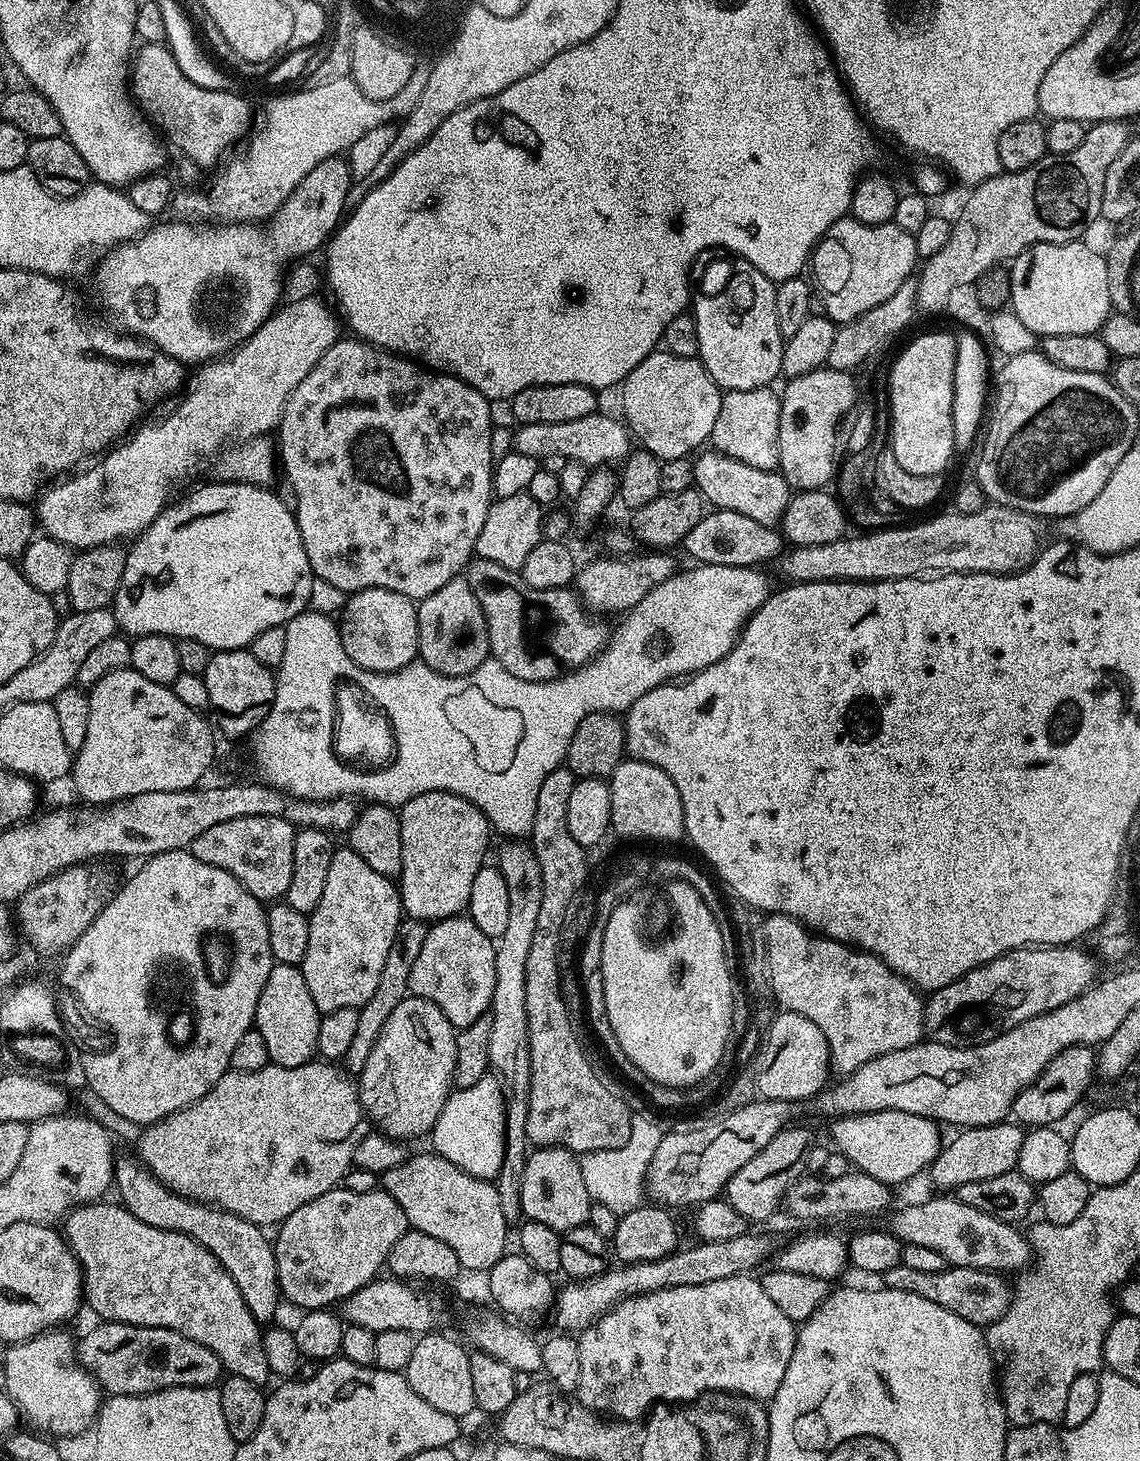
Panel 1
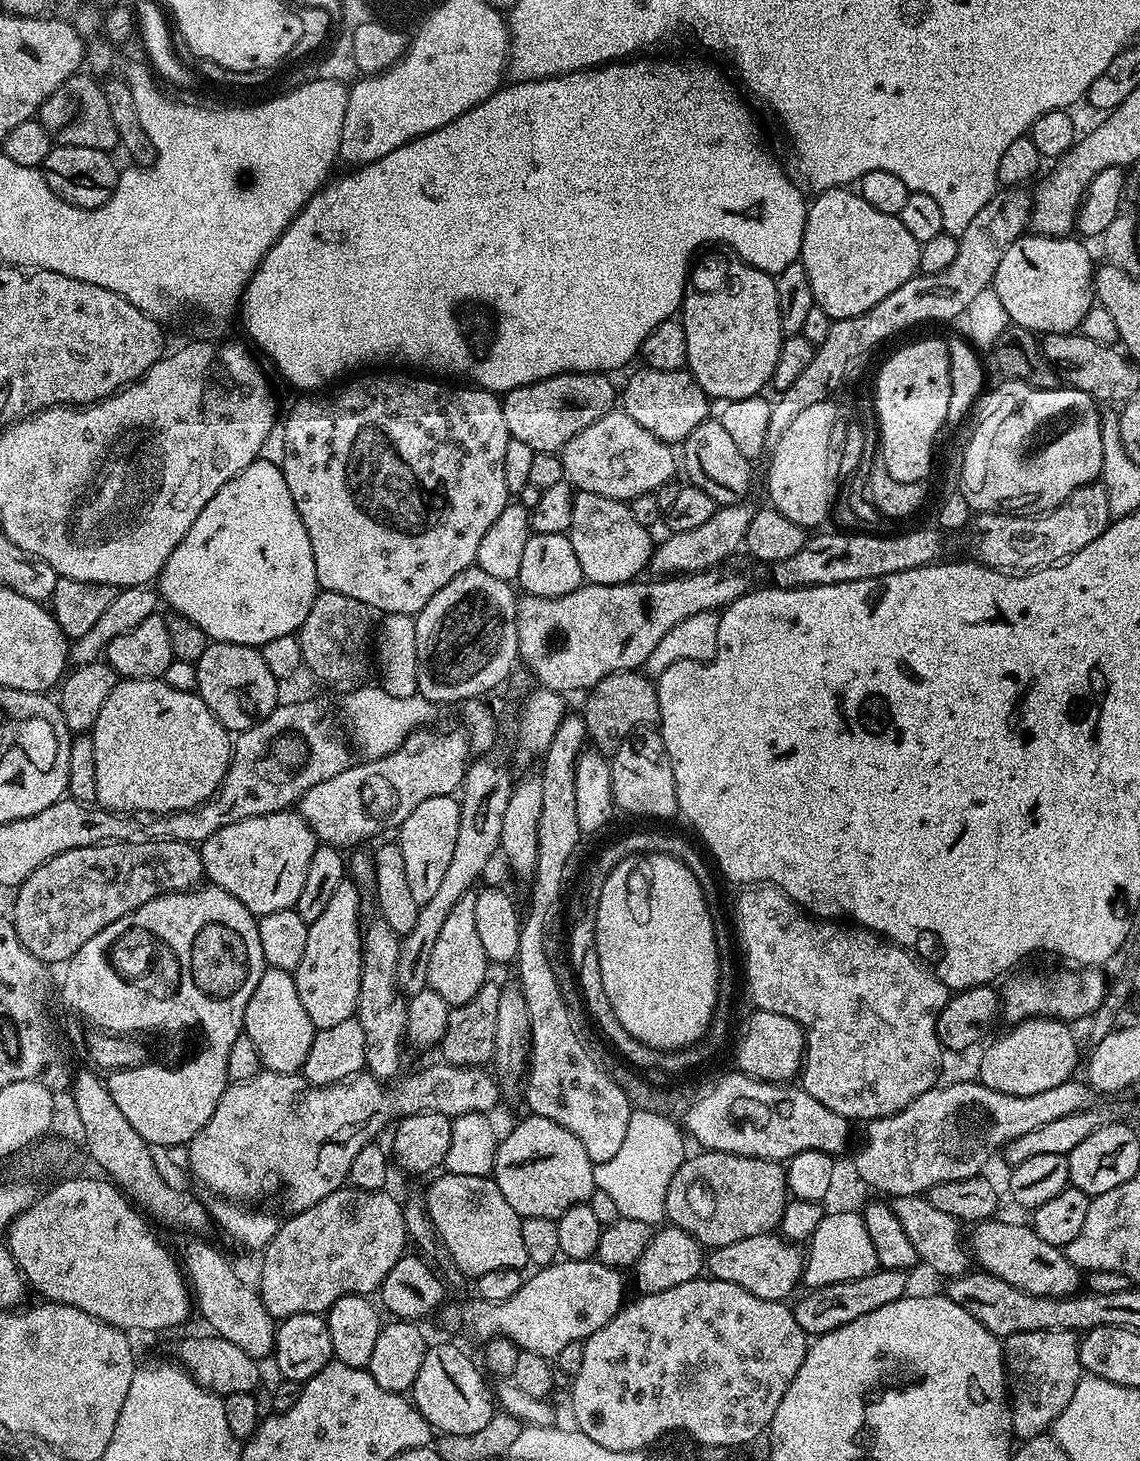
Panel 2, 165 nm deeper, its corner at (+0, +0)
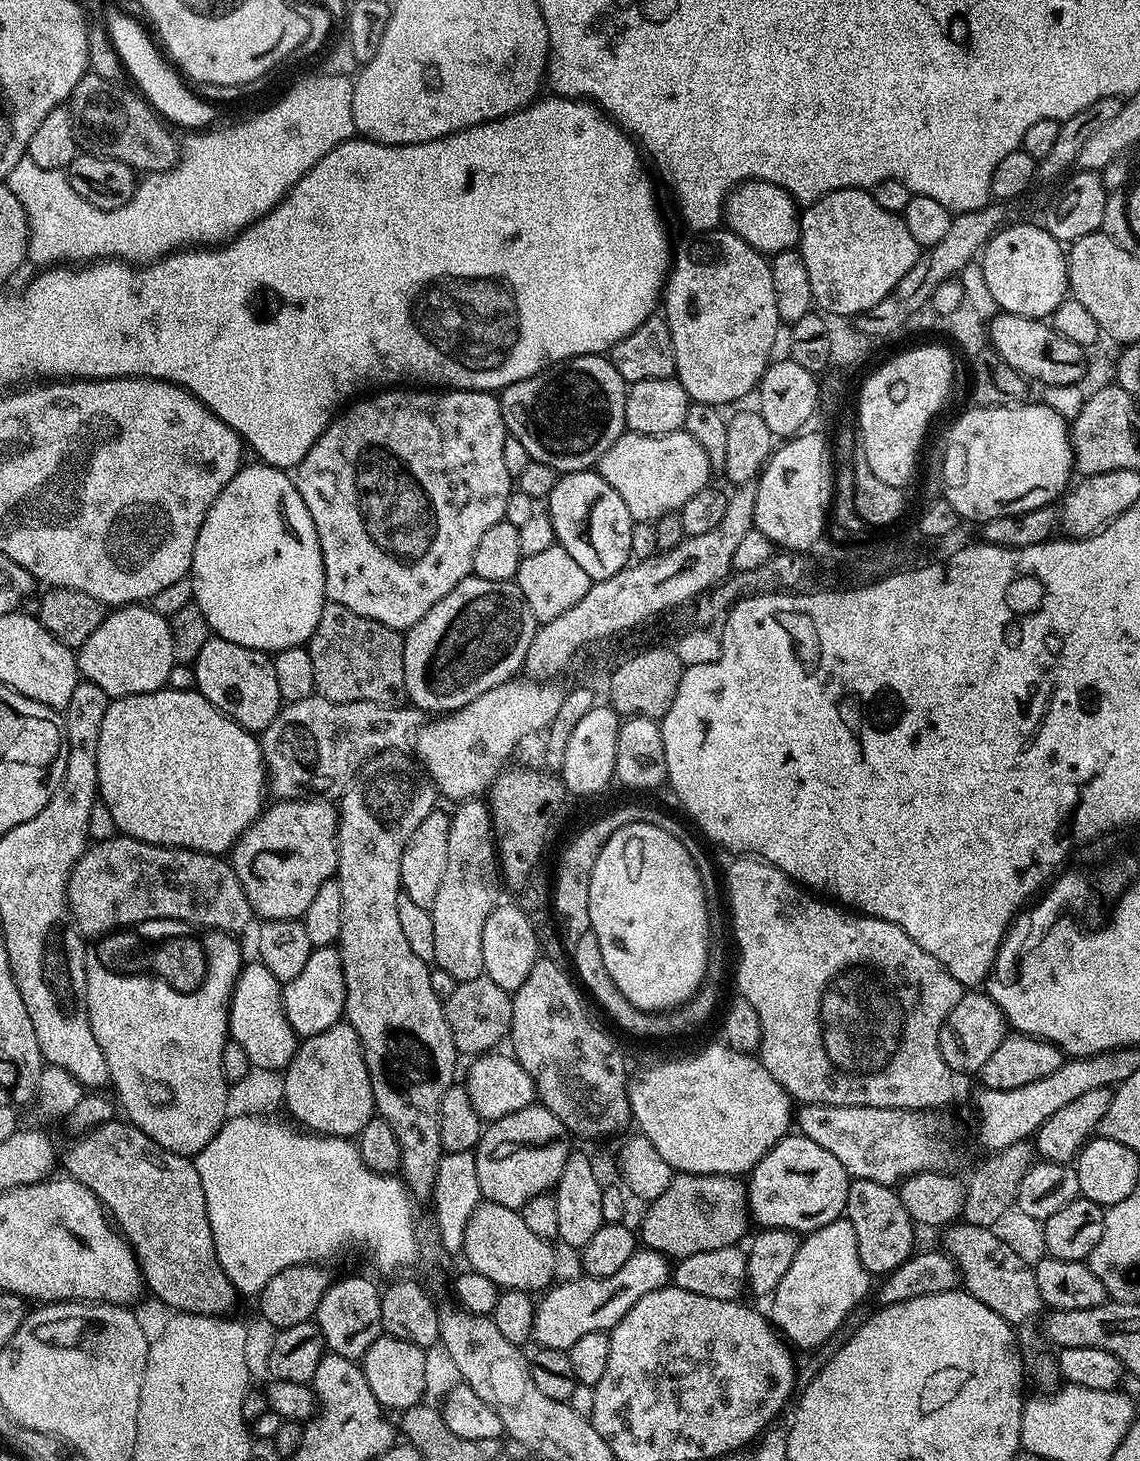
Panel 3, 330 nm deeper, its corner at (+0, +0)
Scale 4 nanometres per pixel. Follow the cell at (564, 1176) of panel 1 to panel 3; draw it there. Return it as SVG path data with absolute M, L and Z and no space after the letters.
M539 1102L526 1106L526 1110L514 1110L514 1114L506 1114L506 1118L491 1121L481 1131L480 1142L474 1149L481 1197L498 1206L519 1210L526 1202L530 1202L530 1198L543 1192L551 1193L562 1178L562 1170L568 1161L568 1140L570 1133L562 1126L562 1122L558 1122L558 1118L554 1118L554 1114L550 1114L550 1110L546 1110Z

